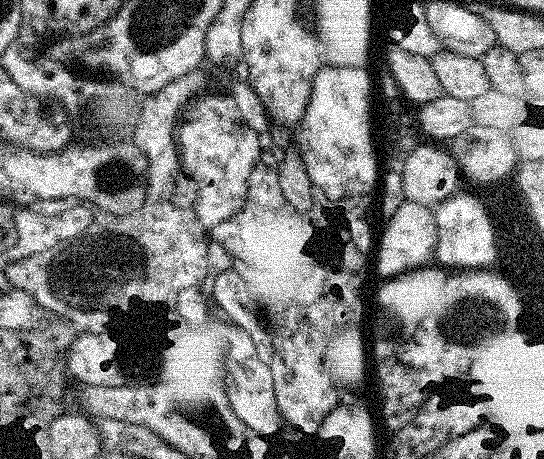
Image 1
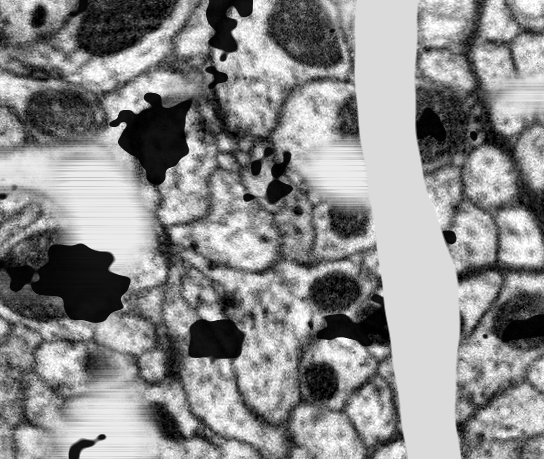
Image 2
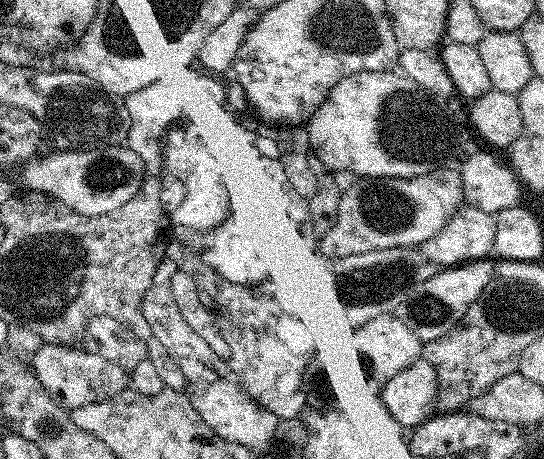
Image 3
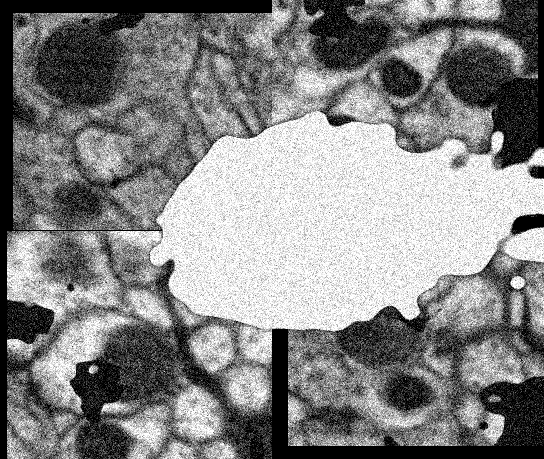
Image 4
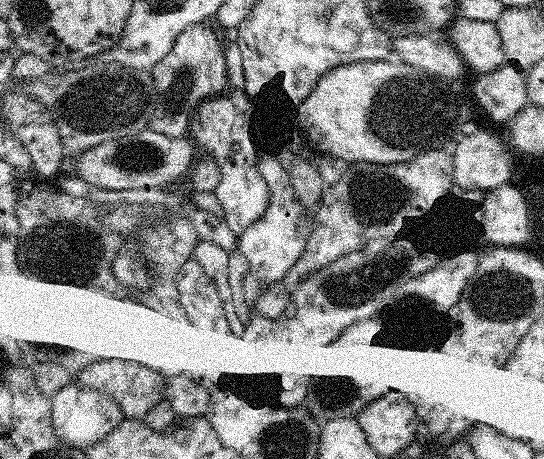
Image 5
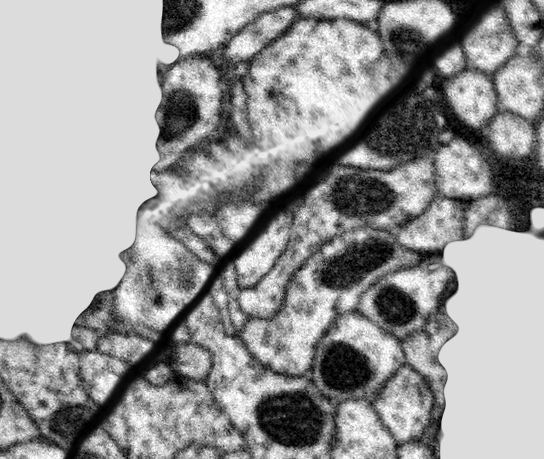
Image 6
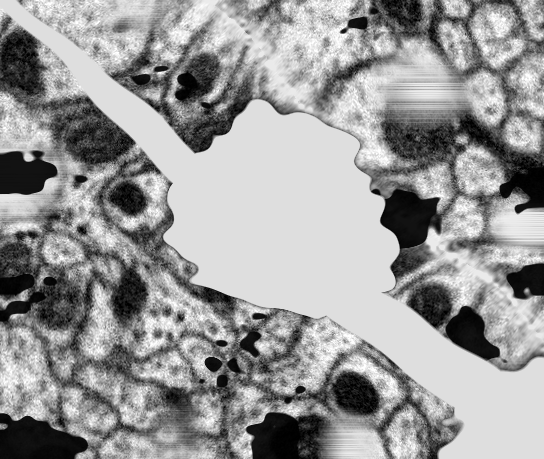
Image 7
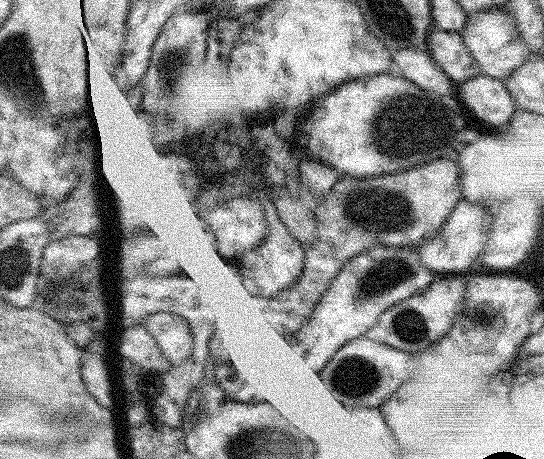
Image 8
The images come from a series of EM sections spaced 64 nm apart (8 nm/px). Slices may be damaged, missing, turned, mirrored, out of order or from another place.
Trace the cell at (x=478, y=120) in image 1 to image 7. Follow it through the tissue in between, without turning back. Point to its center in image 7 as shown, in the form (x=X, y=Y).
(x=533, y=86)

